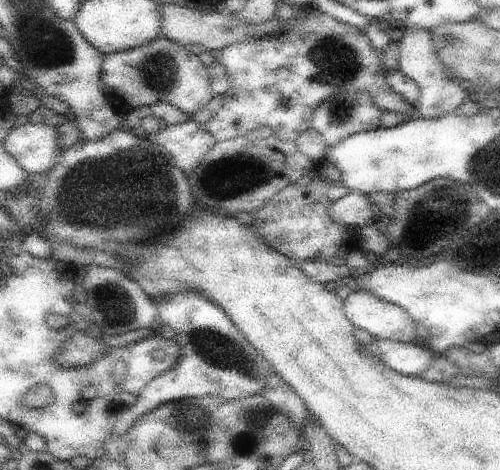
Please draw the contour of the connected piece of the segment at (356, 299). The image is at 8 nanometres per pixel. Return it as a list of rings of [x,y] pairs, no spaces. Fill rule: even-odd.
[[[364,289],[352,291],[343,300],[343,311],[356,329],[364,329],[376,339],[388,339],[403,343],[420,341],[416,335],[416,322],[404,308]]]

